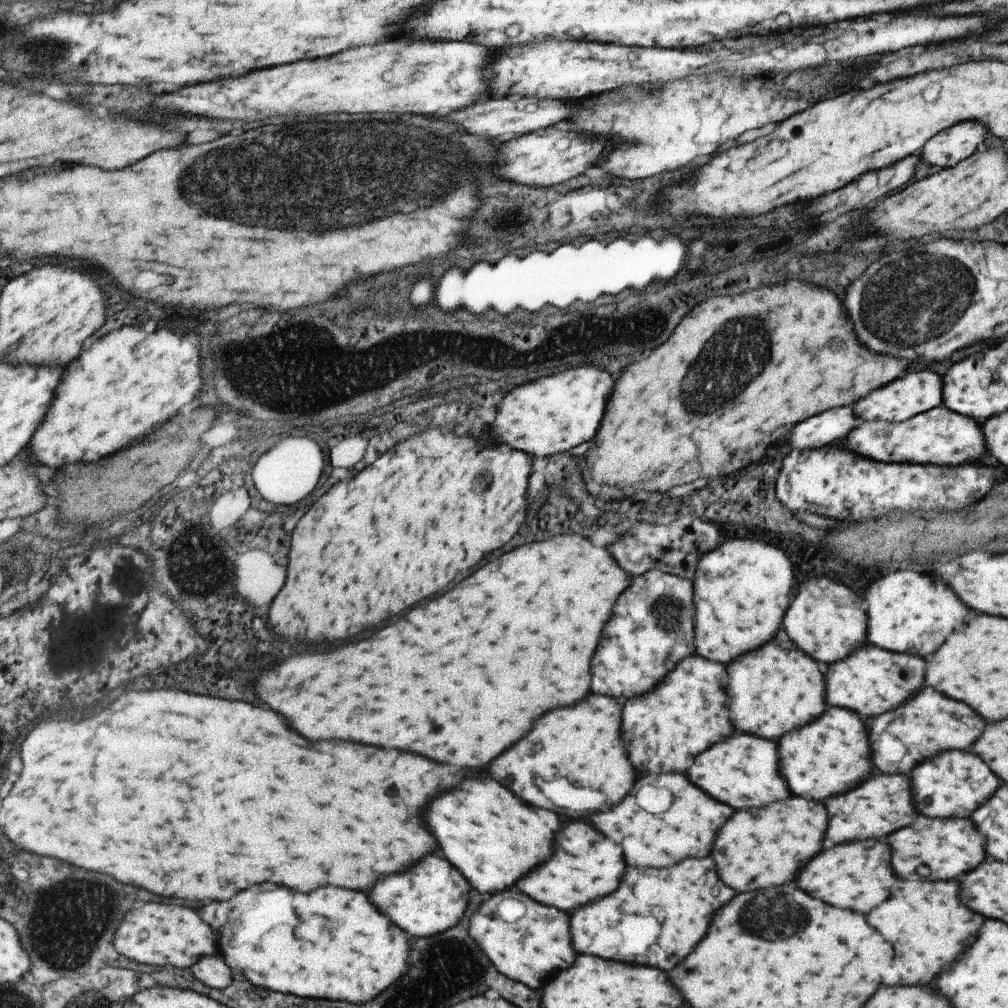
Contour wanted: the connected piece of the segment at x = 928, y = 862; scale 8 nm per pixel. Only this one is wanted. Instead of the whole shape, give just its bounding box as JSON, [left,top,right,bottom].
[883,814,987,880]

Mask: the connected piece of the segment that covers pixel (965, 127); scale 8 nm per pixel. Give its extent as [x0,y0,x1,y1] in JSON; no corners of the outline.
[921,122,985,168]

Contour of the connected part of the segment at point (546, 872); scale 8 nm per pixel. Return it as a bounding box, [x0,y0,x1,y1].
[517,822,625,912]

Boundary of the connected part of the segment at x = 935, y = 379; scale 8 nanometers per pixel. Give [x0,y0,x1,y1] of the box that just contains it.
[853,371,942,422]

